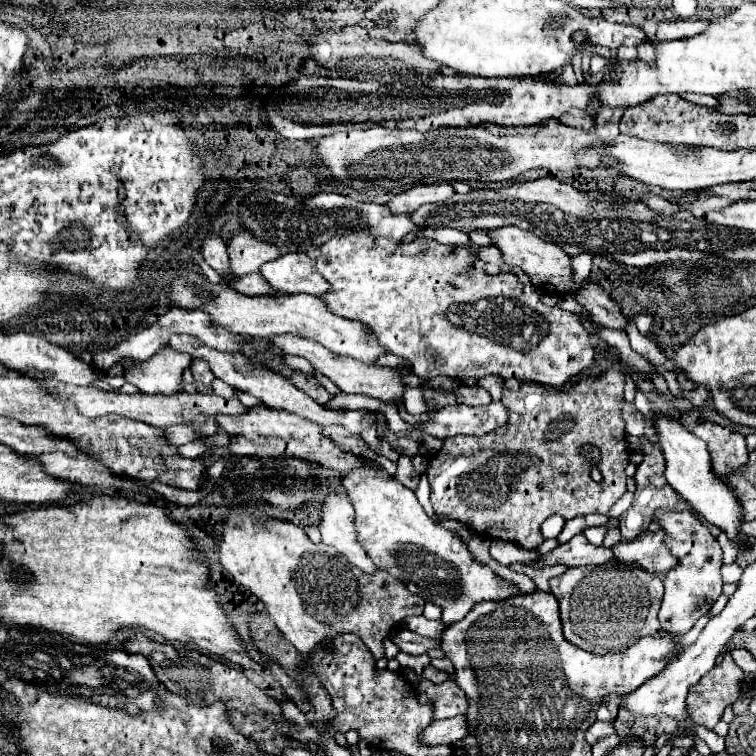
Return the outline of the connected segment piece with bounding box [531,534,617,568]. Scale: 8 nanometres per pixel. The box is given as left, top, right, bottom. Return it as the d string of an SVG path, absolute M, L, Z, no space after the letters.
M583 534L573 536L569 542L561 544L549 554L543 554L539 562L533 562L531 566L543 568L543 566L553 566L553 564L565 564L569 568L573 566L587 566L587 564L607 564L607 562L617 562L613 556L611 548L605 546L593 546Z

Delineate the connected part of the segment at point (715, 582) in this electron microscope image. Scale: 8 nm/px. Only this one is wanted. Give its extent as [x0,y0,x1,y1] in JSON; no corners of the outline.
[655,512,721,636]

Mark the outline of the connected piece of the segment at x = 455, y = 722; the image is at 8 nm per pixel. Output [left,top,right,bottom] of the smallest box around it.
[421,714,467,744]

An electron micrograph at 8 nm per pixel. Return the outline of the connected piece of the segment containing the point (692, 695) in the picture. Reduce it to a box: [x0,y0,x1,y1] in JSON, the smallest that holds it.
[687,654,743,728]

